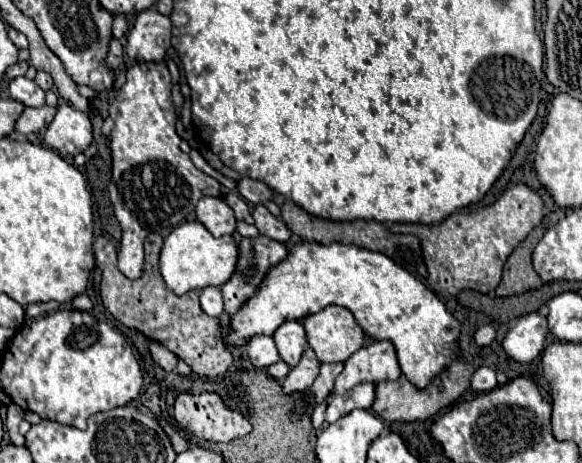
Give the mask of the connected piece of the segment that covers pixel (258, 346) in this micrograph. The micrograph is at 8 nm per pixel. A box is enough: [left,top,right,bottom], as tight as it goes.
[247,335,281,369]

